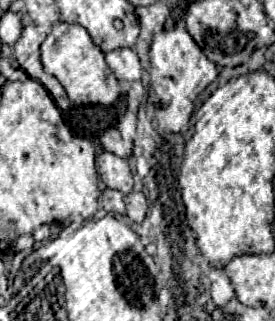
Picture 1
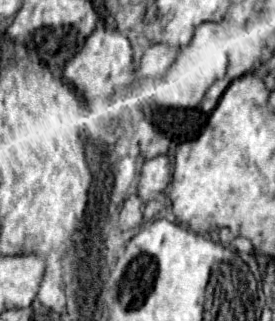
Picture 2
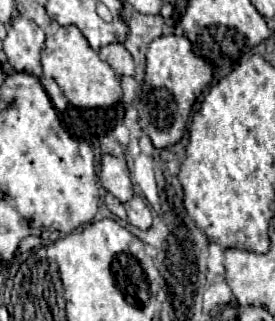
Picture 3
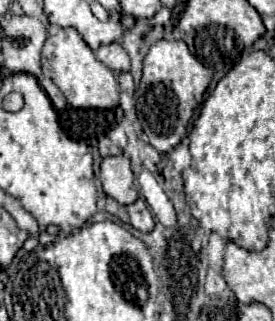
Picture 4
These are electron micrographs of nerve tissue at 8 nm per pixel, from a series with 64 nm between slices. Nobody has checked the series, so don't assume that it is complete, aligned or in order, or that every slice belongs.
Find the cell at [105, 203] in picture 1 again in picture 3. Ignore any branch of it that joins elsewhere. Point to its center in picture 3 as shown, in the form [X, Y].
[115, 207]

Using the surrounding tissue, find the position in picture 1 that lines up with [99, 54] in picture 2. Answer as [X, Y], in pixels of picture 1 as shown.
[180, 56]

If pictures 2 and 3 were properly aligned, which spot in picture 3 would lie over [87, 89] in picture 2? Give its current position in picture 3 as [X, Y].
[192, 91]

